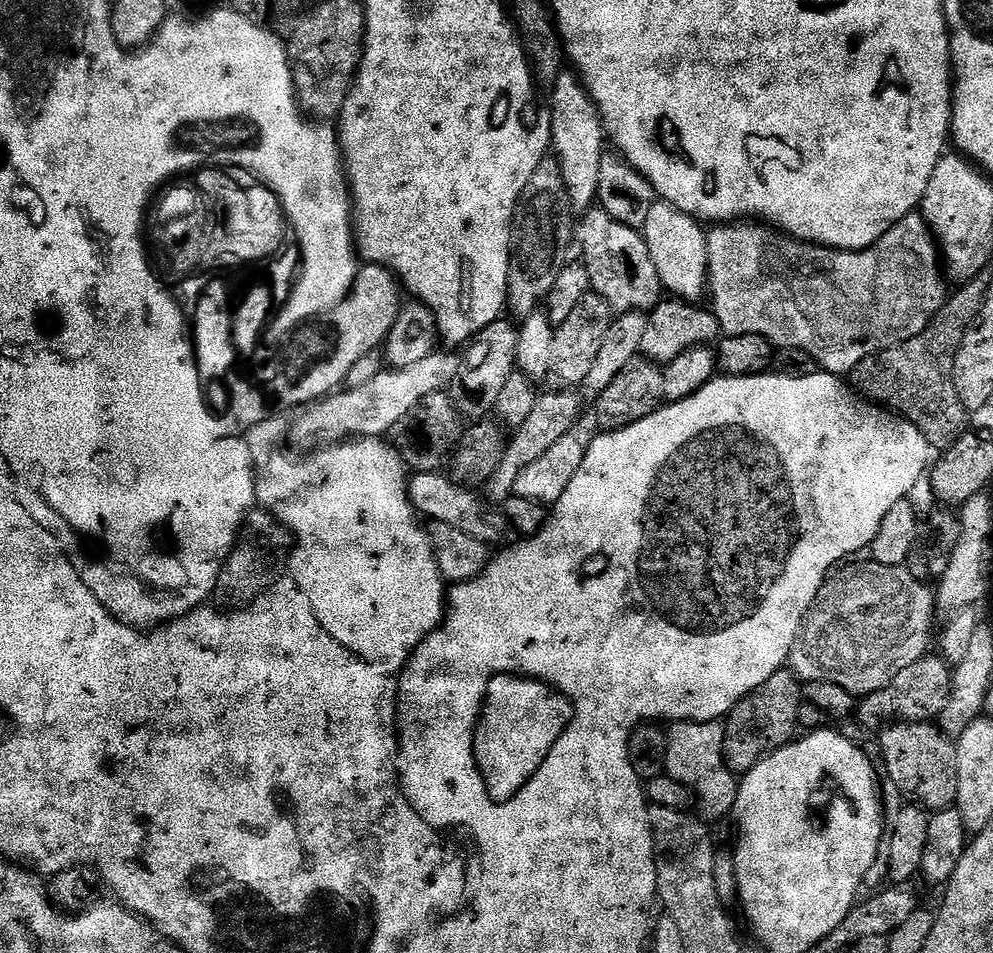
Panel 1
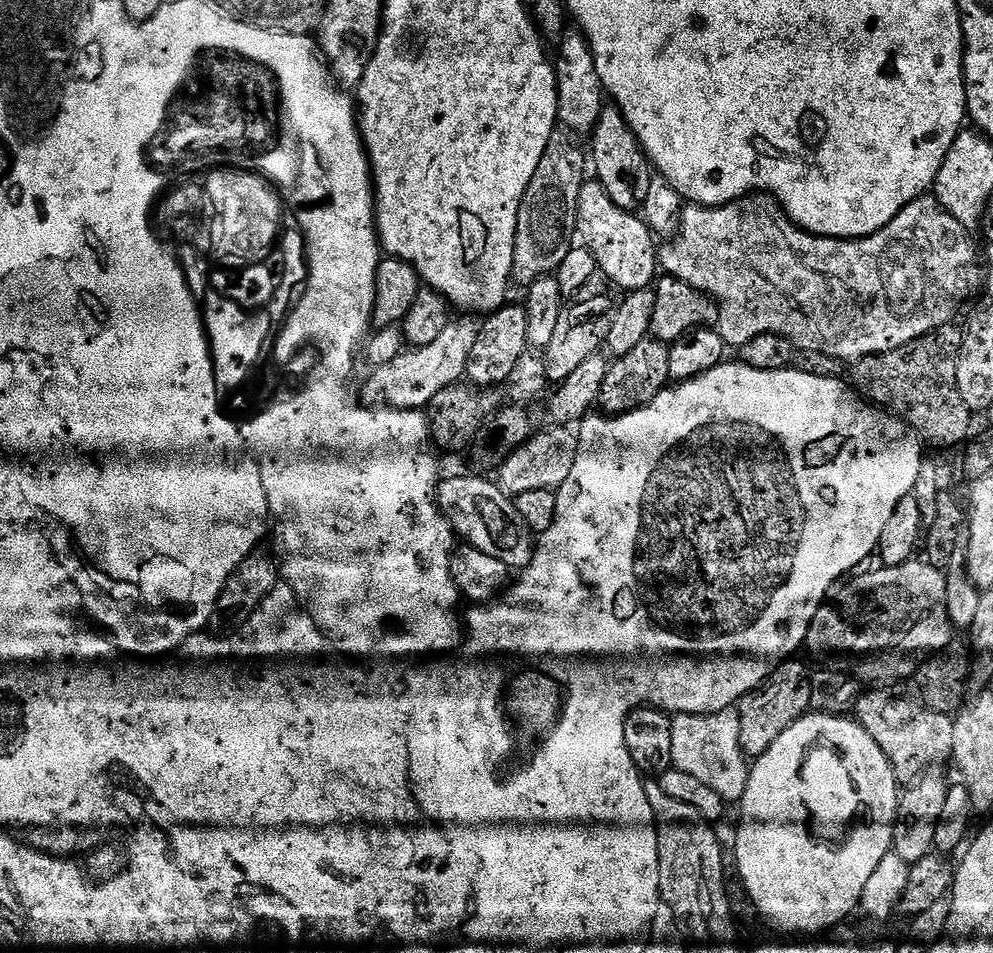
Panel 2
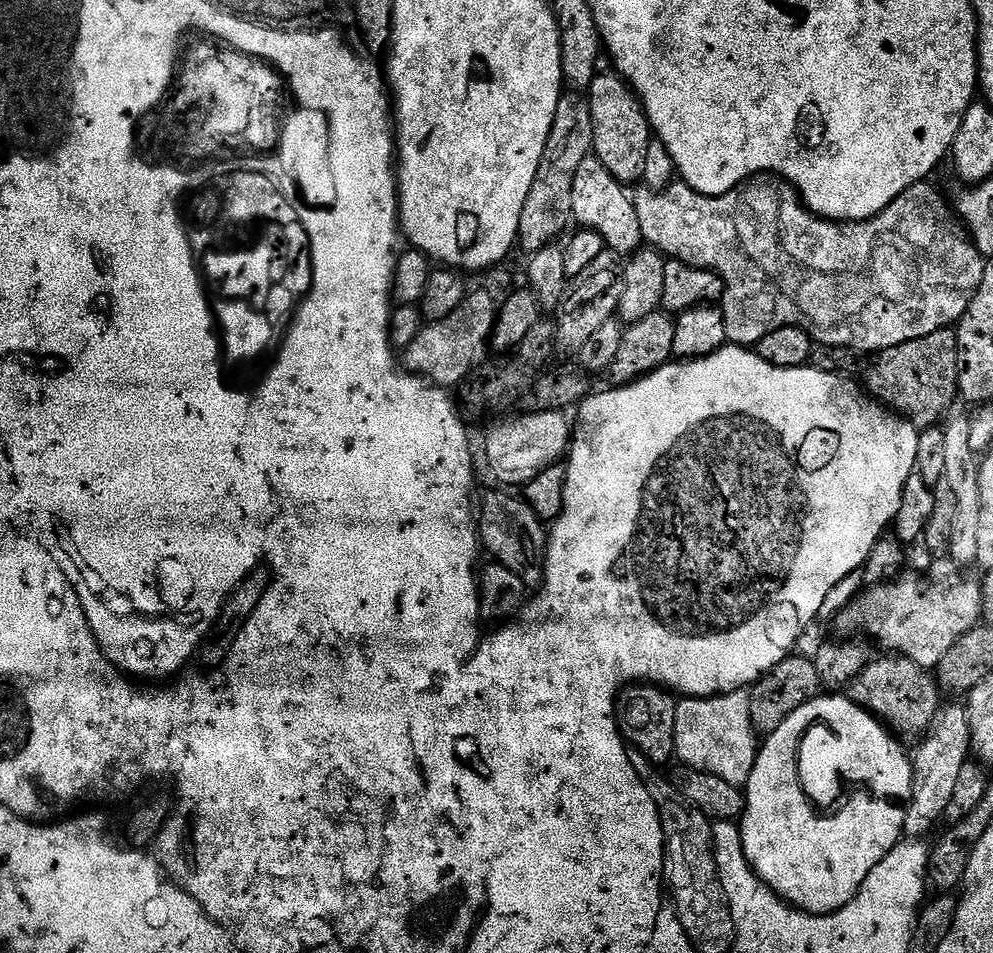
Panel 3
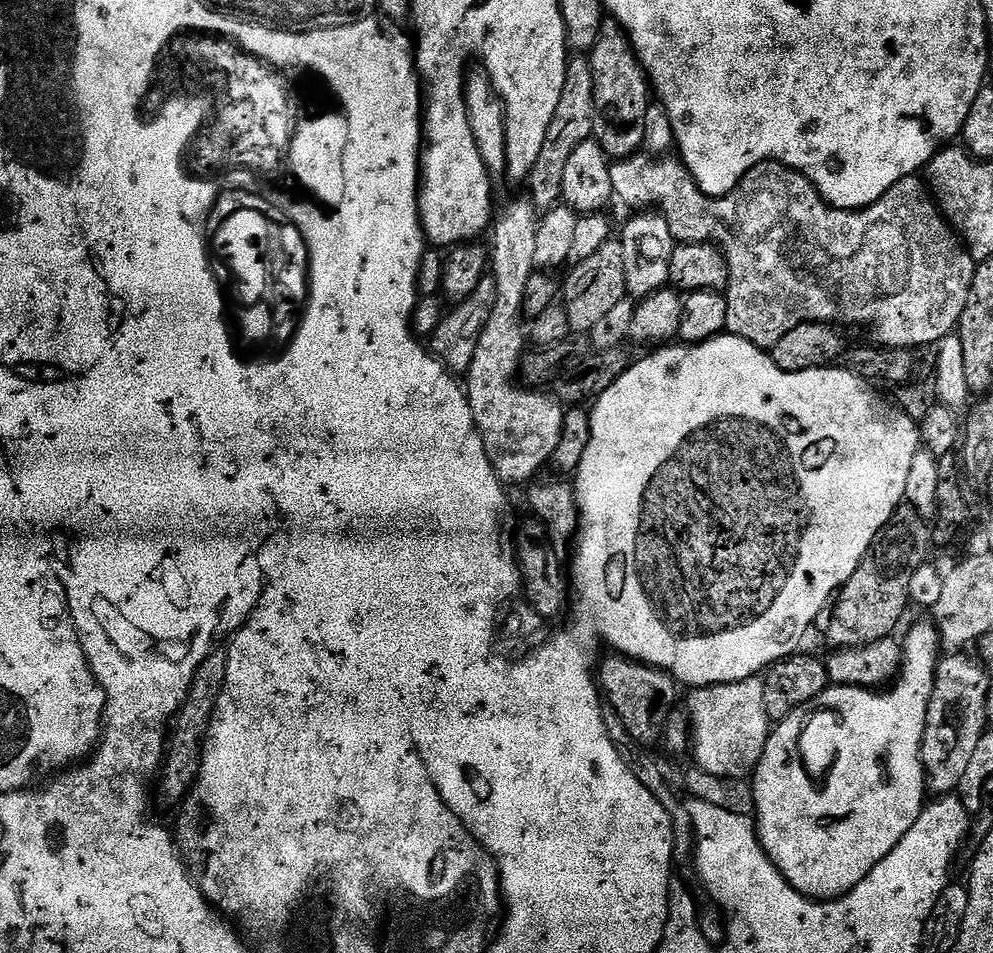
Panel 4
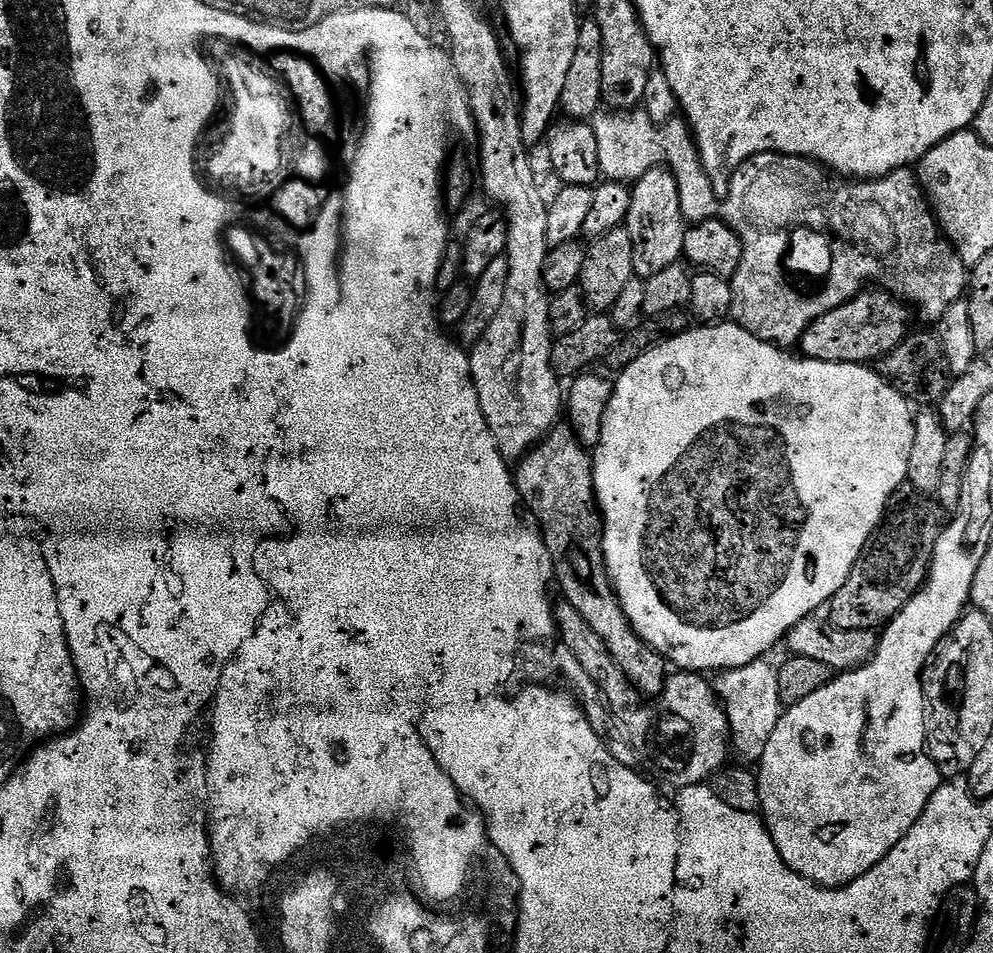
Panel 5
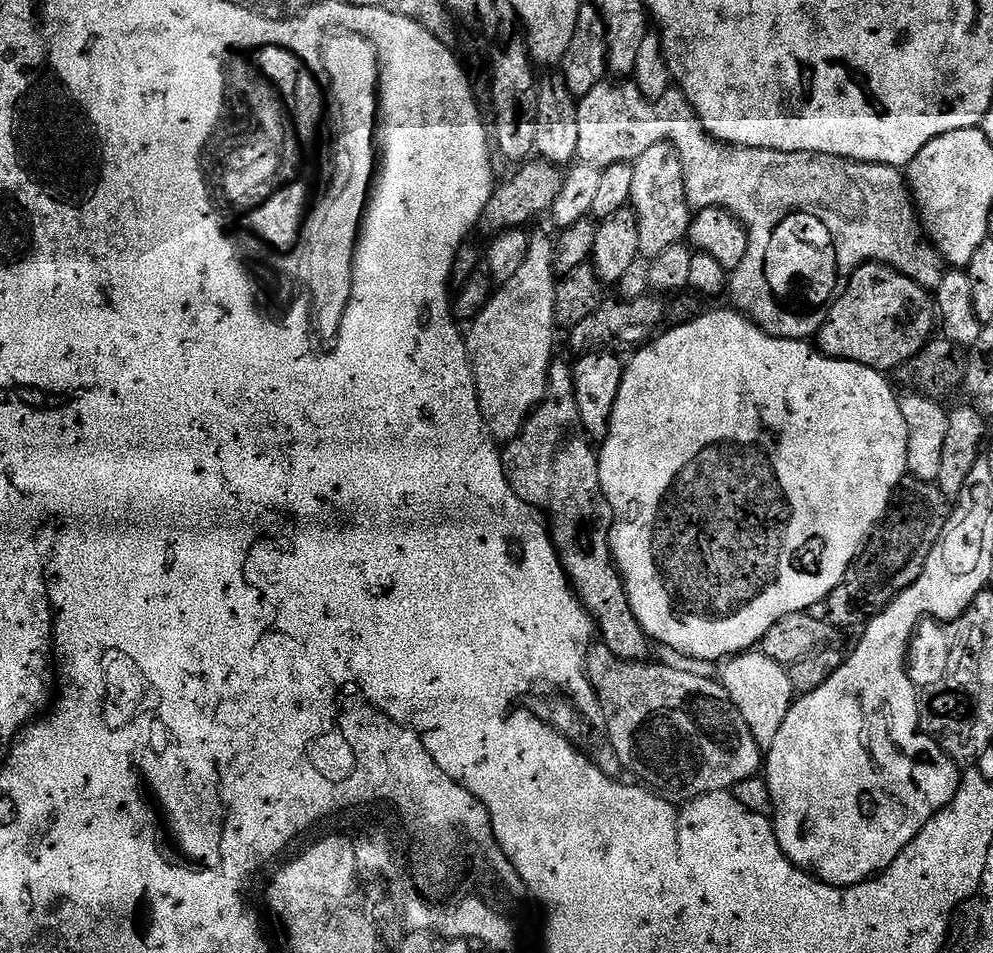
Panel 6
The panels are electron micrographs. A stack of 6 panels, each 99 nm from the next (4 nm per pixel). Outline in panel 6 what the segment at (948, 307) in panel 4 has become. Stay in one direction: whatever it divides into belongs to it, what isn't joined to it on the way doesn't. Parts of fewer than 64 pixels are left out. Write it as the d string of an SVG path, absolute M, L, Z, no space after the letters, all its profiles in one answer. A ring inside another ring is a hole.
M633 82L612 83L616 84L598 84L590 90L590 94L579 97L576 106L579 163L603 170L614 166L617 161L635 162L639 156L646 154L646 150L650 150L650 146L658 146L658 142L673 144L682 162L688 205L693 210L725 208L748 229L748 253L746 258L742 258L736 274L740 276L731 277L730 290L732 288L732 300L737 304L733 305L762 331L783 340L807 341L815 337L826 309L843 292L857 268L869 261L889 264L894 270L906 273L911 280L918 281L923 288L935 290L940 287L946 265L940 250L924 234L924 226L916 215L916 205L901 169L821 152L739 149L715 140L704 129L700 115L679 87L672 86L661 97L649 99ZM883 224L892 235L893 252L880 248L884 244ZM868 228L872 228L873 236L868 236ZM908 244L925 252L932 260L920 260L916 268L908 269L912 264L908 257ZM868 248L872 249L868 252Z

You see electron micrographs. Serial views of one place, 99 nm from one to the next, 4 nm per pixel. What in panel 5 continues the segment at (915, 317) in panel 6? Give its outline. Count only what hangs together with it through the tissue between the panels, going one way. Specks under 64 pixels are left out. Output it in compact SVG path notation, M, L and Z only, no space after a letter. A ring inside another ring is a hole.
M862 290L850 302L822 314L822 318L804 331L798 345L799 355L806 360L831 364L871 365L890 354L890 350L894 350L894 346L909 335L907 311L909 309L891 292Z

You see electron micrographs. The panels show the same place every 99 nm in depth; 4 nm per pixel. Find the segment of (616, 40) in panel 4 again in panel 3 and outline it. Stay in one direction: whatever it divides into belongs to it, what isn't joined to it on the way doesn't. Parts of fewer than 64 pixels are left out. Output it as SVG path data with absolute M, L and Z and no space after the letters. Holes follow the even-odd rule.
M597 71L586 93L586 103L592 114L592 147L595 159L600 160L606 166L606 170L610 170L615 180L628 186L631 185L631 180L639 181L644 171L644 159L650 141L650 125L644 114L644 105L640 103L636 93L632 91L624 77L615 71L607 71Z

